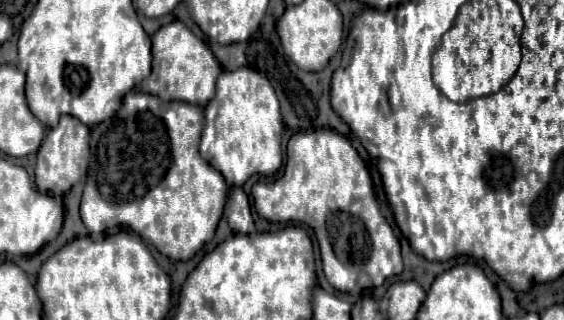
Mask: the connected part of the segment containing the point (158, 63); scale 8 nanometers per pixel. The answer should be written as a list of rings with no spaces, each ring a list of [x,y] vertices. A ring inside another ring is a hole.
[[[173,21],[163,25],[153,35],[153,71],[147,79],[143,79],[141,89],[145,93],[157,95],[163,101],[187,101],[199,107],[205,107],[207,101],[215,95],[215,81],[221,73],[221,65],[205,45],[203,39],[195,37],[191,29],[181,23]]]

